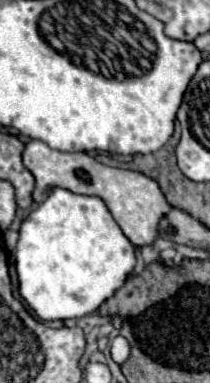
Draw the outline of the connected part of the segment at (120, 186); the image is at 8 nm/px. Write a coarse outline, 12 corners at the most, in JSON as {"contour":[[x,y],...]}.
{"contour":[[31,140],[37,204],[57,186],[97,196],[137,248],[171,210],[141,172]]}

